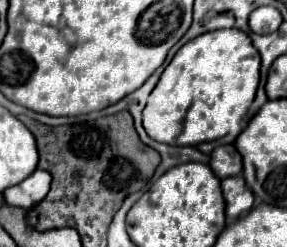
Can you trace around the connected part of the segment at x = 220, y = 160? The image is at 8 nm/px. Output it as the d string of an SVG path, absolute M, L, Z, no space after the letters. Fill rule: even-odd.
M221 145L215 147L211 153L211 163L209 167L213 169L213 173L219 179L225 177L233 177L233 175L241 175L243 171L243 163L241 163L241 155L235 149L235 145Z

